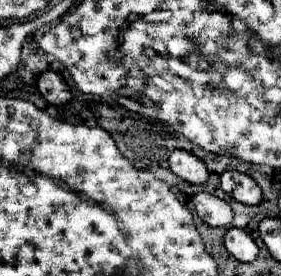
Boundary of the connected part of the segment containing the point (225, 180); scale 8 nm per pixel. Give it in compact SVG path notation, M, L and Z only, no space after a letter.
M226 171L220 175L220 187L244 205L258 205L262 201L262 189L258 183L240 171Z

